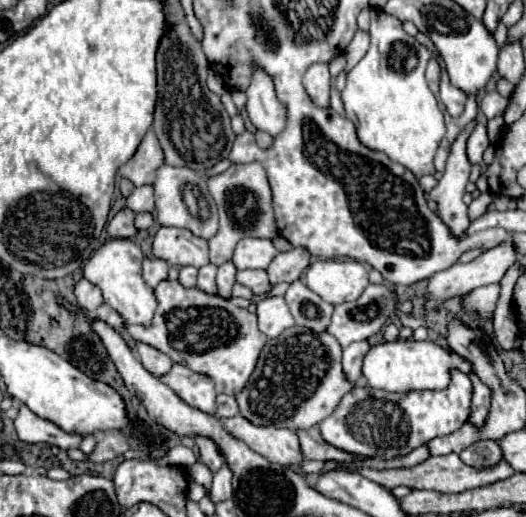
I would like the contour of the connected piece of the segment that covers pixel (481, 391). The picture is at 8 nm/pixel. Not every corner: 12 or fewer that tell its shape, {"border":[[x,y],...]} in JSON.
{"border":[[468,375],[474,393],[468,423],[482,427],[490,411],[490,389]]}

